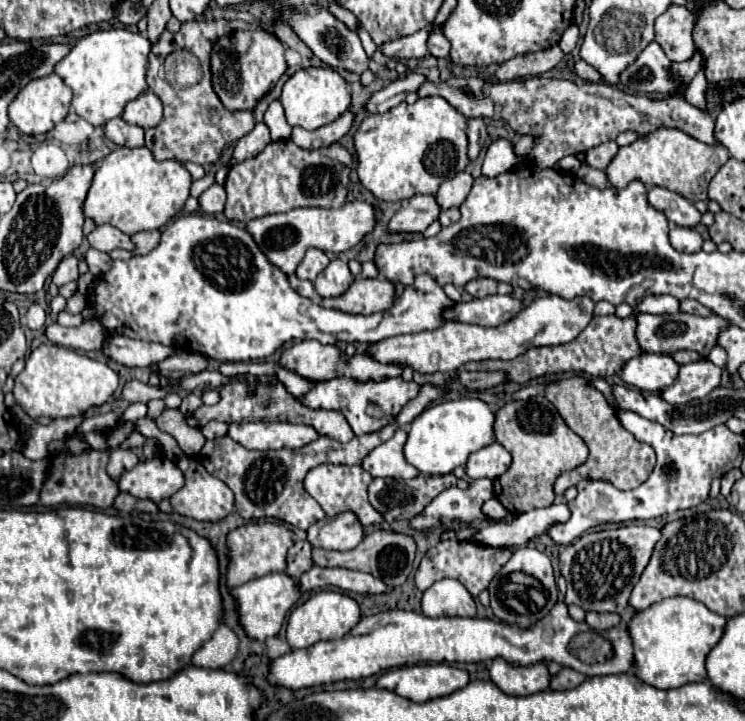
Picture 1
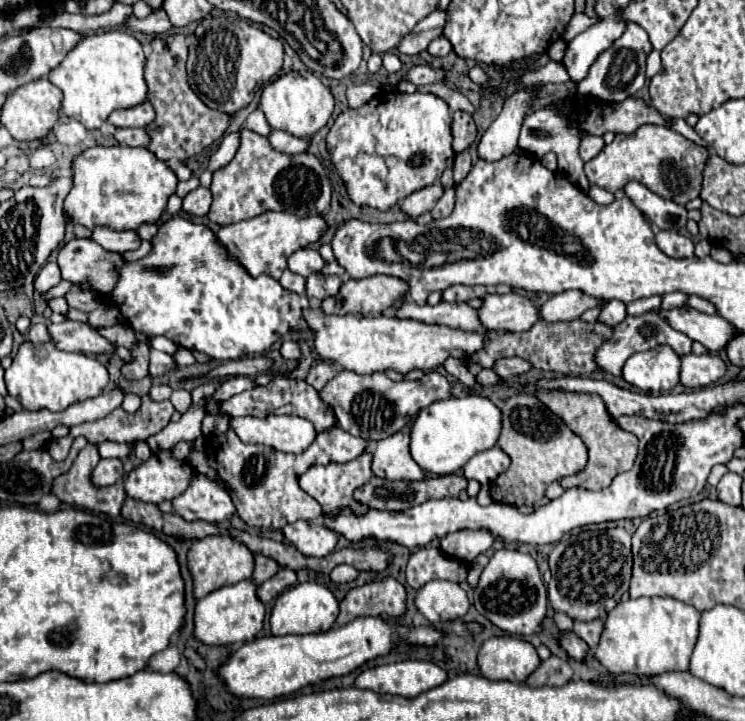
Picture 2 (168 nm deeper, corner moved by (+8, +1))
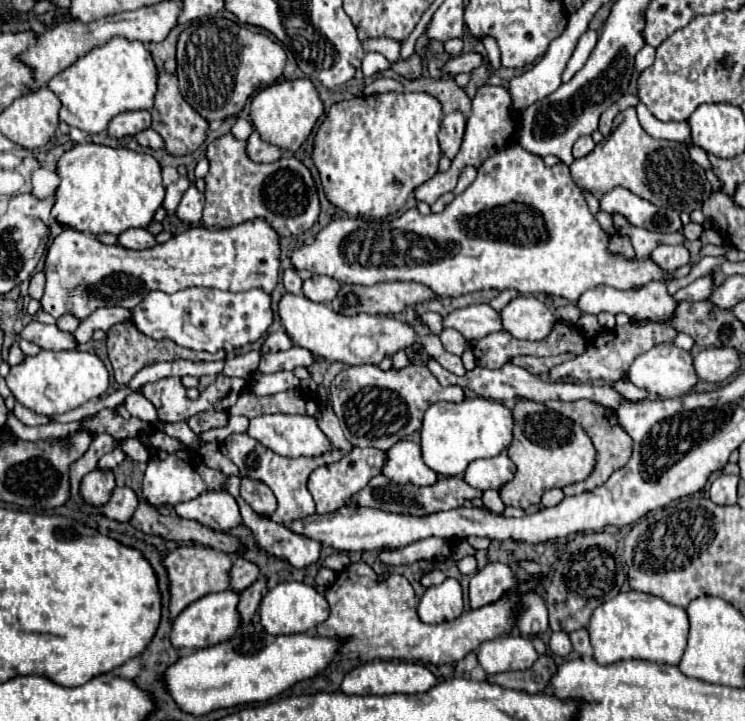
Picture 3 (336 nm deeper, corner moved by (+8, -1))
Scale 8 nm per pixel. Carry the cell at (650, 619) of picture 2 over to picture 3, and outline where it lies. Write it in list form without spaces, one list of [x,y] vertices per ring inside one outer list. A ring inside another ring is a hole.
[[[630,590],[598,606],[590,618],[588,632],[594,658],[604,666],[618,660],[648,660],[678,666],[688,640],[688,614],[684,608],[672,606],[658,596]]]

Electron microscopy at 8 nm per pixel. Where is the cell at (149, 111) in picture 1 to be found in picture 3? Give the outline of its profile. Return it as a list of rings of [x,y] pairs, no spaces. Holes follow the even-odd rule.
[[[148,110],[122,112],[110,120],[108,134],[114,138],[122,138],[122,136],[134,136],[146,128],[150,128],[150,112]]]

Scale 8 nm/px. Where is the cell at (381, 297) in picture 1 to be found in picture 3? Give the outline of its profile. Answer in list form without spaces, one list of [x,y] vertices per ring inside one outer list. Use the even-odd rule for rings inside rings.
[[[378,282],[374,286],[342,286],[332,300],[332,310],[344,316],[366,314],[398,314],[408,306],[416,306],[434,298],[434,292],[418,282]]]

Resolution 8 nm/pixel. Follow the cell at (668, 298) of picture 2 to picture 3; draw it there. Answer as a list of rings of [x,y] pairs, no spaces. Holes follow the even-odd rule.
[[[702,276],[698,280],[694,280],[692,284],[680,288],[676,294],[674,294],[674,300],[676,302],[684,302],[684,300],[690,300],[690,302],[696,302],[696,300],[706,300],[710,296],[710,292],[714,290],[714,280],[708,278],[708,276]]]

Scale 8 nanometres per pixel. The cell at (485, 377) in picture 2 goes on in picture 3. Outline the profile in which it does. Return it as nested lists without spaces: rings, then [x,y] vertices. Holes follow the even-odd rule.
[[[430,360],[428,362],[428,368],[430,372],[438,378],[438,382],[442,386],[450,386],[450,384],[458,384],[458,386],[466,386],[470,388],[474,394],[482,396],[482,398],[492,398],[492,400],[512,400],[512,398],[526,398],[526,400],[534,400],[534,402],[546,402],[546,400],[592,400],[600,406],[608,406],[612,410],[618,410],[620,404],[624,404],[624,396],[620,392],[616,392],[610,384],[584,384],[584,382],[552,382],[552,380],[542,380],[540,376],[534,376],[534,374],[528,374],[524,368],[520,366],[514,366],[514,364],[504,364],[502,368],[498,370],[488,370],[488,368],[474,368],[472,372],[466,372],[462,378],[450,374],[448,370],[444,370],[436,360]]]

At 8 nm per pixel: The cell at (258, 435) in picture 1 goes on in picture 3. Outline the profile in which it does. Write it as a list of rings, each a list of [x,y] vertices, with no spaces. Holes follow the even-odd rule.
[[[270,414],[270,416],[256,416],[250,420],[248,436],[258,440],[262,446],[274,450],[280,456],[320,456],[332,448],[326,434],[320,430],[316,418],[312,416],[290,416],[290,414]]]

